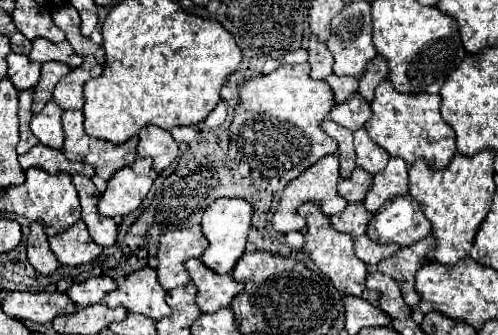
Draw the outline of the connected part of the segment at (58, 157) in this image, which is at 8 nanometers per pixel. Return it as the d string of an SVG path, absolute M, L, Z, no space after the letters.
M35 145L29 153L25 155L19 155L19 163L23 169L29 169L29 167L41 167L45 169L47 173L69 173L69 175L93 175L95 171L85 163L71 163L63 151L59 149L51 149L51 147L45 147L45 145Z

